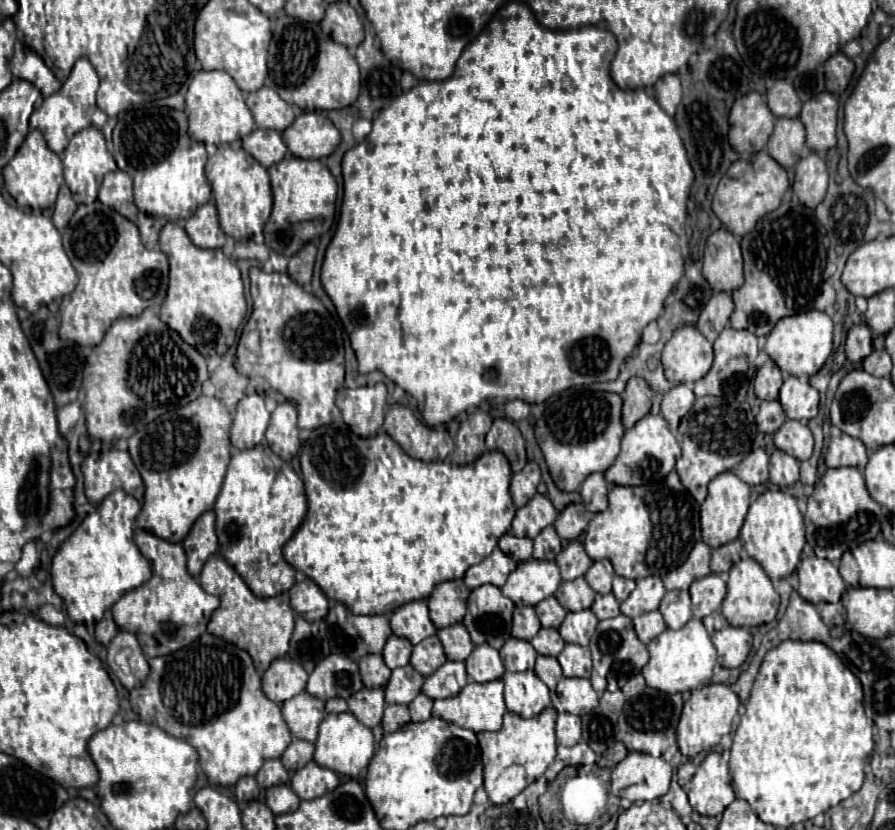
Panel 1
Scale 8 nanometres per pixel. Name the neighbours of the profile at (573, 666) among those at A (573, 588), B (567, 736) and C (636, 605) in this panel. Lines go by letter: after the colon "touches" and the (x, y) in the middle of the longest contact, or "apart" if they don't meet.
A: apart
B: apart
C: apart

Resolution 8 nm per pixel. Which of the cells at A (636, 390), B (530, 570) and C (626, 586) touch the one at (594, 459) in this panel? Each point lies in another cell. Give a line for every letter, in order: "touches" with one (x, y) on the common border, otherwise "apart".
A: touches (621, 412)
B: apart
C: apart

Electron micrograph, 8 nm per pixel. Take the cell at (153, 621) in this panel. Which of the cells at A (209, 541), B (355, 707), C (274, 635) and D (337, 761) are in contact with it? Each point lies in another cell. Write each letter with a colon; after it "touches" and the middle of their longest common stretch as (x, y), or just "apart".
A: touches (185, 563)
B: apart
C: touches (214, 595)
D: apart

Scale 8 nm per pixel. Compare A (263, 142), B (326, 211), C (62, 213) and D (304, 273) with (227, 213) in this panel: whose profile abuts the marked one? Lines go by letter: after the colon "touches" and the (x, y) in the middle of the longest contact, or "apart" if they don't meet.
A: touches (255, 158)
B: touches (272, 199)
C: apart
D: apart

